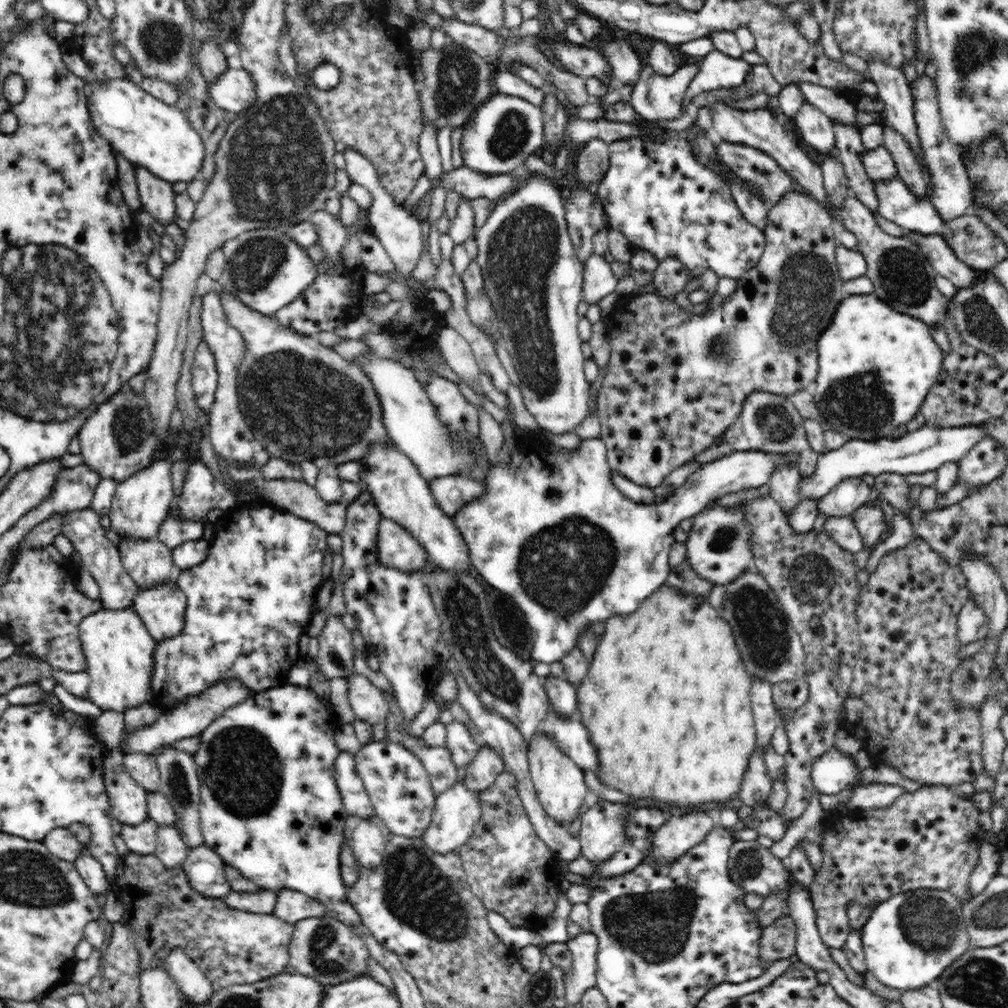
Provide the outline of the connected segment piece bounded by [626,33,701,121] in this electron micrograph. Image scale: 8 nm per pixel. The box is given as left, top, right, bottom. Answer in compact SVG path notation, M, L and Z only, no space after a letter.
M630 33L626 40L627 44L631 45L632 50L637 52L640 60L647 60L647 66L640 70L638 82L633 86L629 103L644 121L676 120L676 118L682 116L682 100L684 100L686 90L688 90L688 84L690 84L695 74L699 71L701 59L687 61L672 76L658 74L649 65L649 53L644 52L642 46L640 46L640 36L642 34Z

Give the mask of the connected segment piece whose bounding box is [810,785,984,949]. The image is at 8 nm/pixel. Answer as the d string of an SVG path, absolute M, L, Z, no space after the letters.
M926 785L914 793L904 792L886 808L848 809L839 815L829 813L819 844L823 854L822 868L815 872L810 886L816 928L827 947L841 949L844 946L850 934L846 914L846 906L850 902L857 902L864 908L916 889L950 891L962 903L974 897L968 894L968 883L979 862L978 848L984 832L980 832L980 812L974 807L973 800L959 798L953 790L946 785Z

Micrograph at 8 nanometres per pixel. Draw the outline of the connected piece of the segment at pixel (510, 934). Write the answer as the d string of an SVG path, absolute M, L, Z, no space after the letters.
M494 911L487 912L487 919L491 929L504 944L511 945L517 949L532 945L540 948L541 938L538 932L532 932L528 928L514 928L509 923L509 920Z

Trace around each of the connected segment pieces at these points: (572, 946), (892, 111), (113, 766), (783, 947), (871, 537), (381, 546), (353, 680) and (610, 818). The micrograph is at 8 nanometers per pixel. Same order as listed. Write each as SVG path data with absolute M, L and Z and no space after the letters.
M581 932L565 944L571 953L572 966L563 978L566 990L563 998L568 1005L576 1006L581 1002L582 994L596 984L598 937L592 932Z
M872 59L867 64L869 70L867 76L877 85L878 96L885 103L886 124L897 130L899 136L906 141L919 162L922 162L922 170L928 177L926 164L922 160L918 127L914 120L914 97L904 72L879 59Z
M118 748L108 753L108 758L104 760L104 782L106 793L110 797L110 807L112 816L122 825L138 826L144 820L148 820L149 811L147 810L147 793L136 784L136 781L128 775L128 769L124 767L125 754Z
M789 915L780 916L770 926L761 930L759 957L770 963L788 959L795 954L797 928Z
M864 502L860 508L856 508L856 512L852 512L851 518L860 532L863 548L874 549L880 540L880 535L888 530L886 517L879 504L871 507Z
M382 518L375 546L380 562L402 572L419 570L429 560L420 543L398 522Z
M363 675L346 677L348 682L348 700L355 718L370 726L383 726L390 707L381 688L376 687Z
M602 800L598 805L581 814L581 829L578 836L581 854L586 856L590 863L600 865L606 860L610 861L616 852L622 850L626 840L624 818L630 810L634 809L631 809L628 805Z

